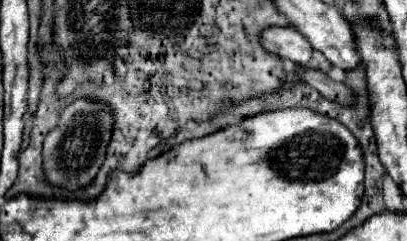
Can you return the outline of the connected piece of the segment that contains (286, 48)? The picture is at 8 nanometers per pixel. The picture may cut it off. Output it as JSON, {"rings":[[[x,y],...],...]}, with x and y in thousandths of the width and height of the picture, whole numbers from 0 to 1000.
{"rings":[[[661,108],[636,141],[636,174],[656,216],[681,224],[695,249],[715,249],[725,266],[754,266],[764,241],[764,183],[759,166],[735,141],[725,116],[695,108]]]}

